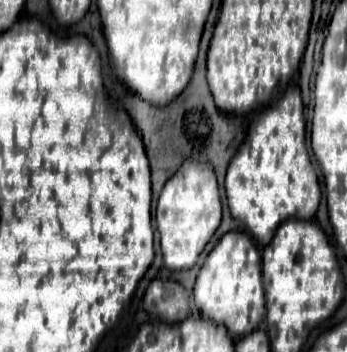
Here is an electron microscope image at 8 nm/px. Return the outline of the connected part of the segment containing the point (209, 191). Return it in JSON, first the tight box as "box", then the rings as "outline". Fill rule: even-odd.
{"box":[157,159,221,271],"outline":[[[187,159],[179,173],[175,173],[163,187],[157,203],[157,231],[161,241],[161,253],[169,271],[191,269],[197,257],[213,237],[221,223],[221,197],[213,167]]]}

